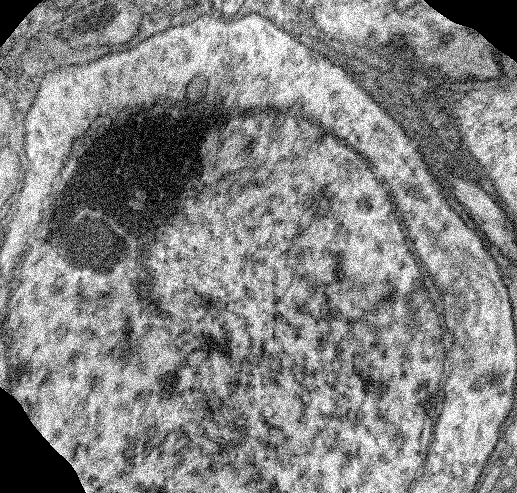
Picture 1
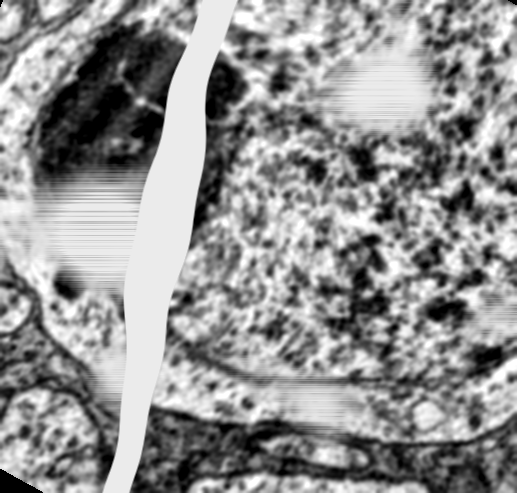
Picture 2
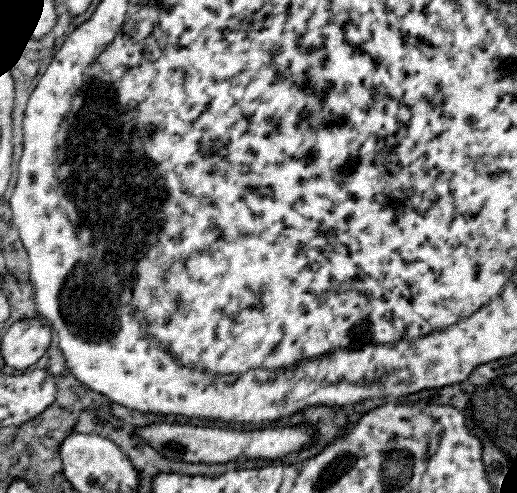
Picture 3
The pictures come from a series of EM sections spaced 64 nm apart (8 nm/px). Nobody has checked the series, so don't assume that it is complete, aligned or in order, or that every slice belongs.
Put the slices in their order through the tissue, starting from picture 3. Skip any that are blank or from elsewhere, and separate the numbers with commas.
3, 2, 1

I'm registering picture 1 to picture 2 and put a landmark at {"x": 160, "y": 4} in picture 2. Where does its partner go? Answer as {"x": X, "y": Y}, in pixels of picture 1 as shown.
{"x": 32, "y": 262}

